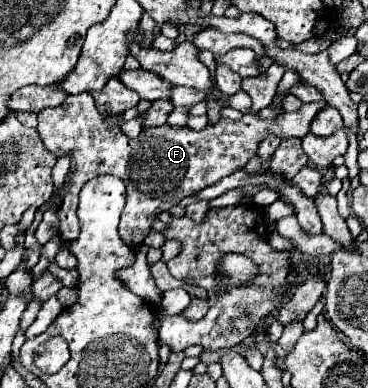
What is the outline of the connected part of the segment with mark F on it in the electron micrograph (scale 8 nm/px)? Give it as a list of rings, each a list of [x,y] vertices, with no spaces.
[[[78,93],[78,95],[68,95],[66,101],[58,107],[52,109],[44,109],[38,113],[38,133],[40,139],[44,141],[46,149],[52,151],[54,155],[64,155],[64,153],[72,153],[72,167],[76,169],[72,175],[72,185],[70,191],[66,193],[66,199],[60,203],[58,207],[58,217],[60,217],[60,237],[64,241],[76,239],[80,233],[80,223],[76,217],[76,209],[78,209],[78,193],[82,189],[82,185],[86,183],[86,179],[92,179],[96,175],[116,175],[120,179],[124,179],[126,183],[126,207],[120,219],[120,237],[130,245],[130,247],[138,247],[144,237],[150,233],[150,225],[152,219],[162,213],[172,209],[182,197],[194,195],[200,189],[224,179],[226,175],[234,173],[238,167],[244,167],[246,161],[250,157],[256,155],[258,143],[268,135],[268,133],[276,133],[278,137],[304,137],[310,131],[310,121],[314,119],[314,115],[324,107],[326,103],[304,103],[302,109],[294,111],[294,113],[284,113],[276,119],[258,119],[256,115],[244,115],[238,121],[230,121],[230,119],[222,119],[222,123],[214,123],[208,125],[202,131],[192,131],[188,127],[170,127],[170,125],[162,125],[162,127],[150,127],[144,129],[140,135],[144,135],[142,139],[128,139],[122,131],[120,131],[120,117],[106,117],[102,113],[98,113],[94,99],[90,93]]]

